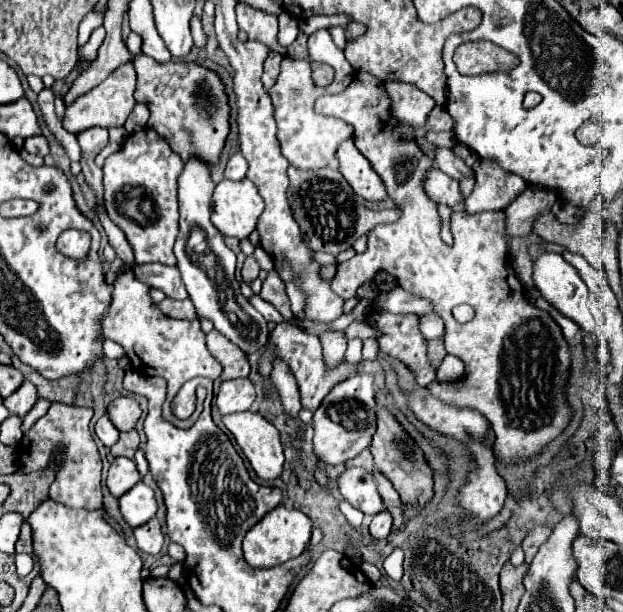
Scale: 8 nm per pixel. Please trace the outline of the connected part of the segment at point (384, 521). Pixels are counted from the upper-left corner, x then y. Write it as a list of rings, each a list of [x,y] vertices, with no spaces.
[[[387,509],[381,511],[381,513],[377,513],[371,519],[371,523],[369,523],[371,537],[373,539],[385,539],[389,535],[389,531],[391,531],[391,523],[393,523],[393,517],[391,517],[391,513]]]

